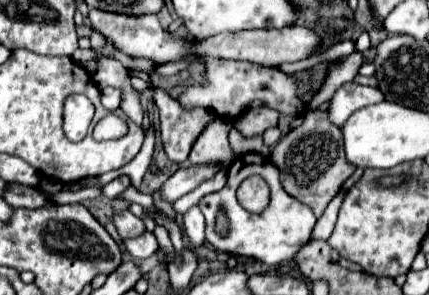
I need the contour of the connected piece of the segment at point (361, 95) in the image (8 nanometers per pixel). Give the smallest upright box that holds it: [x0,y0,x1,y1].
[327,82,385,126]

